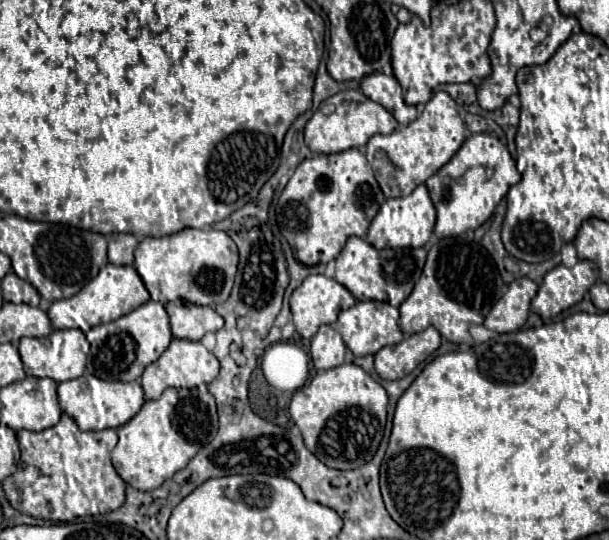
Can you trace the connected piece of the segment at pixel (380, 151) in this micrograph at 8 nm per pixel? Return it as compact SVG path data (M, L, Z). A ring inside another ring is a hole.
M437 91L413 123L399 127L389 135L373 135L367 143L367 161L373 167L385 197L405 197L439 171L457 153L463 141L465 121L459 115L457 103L445 91Z

